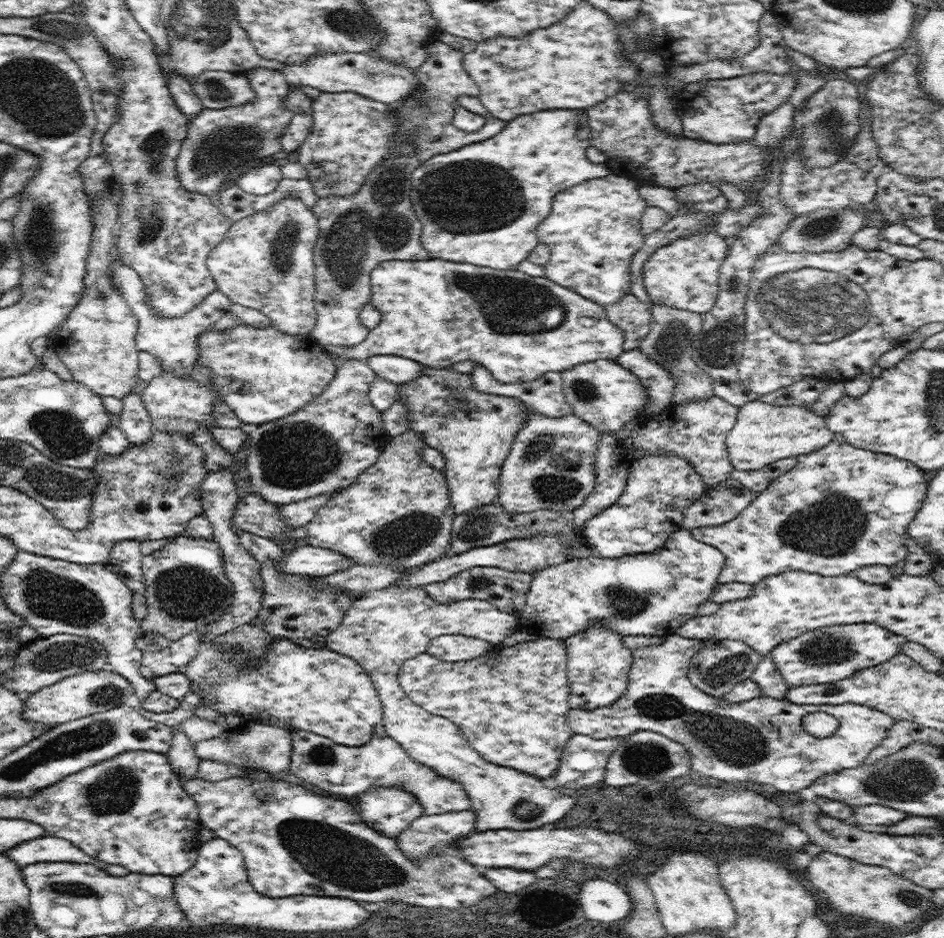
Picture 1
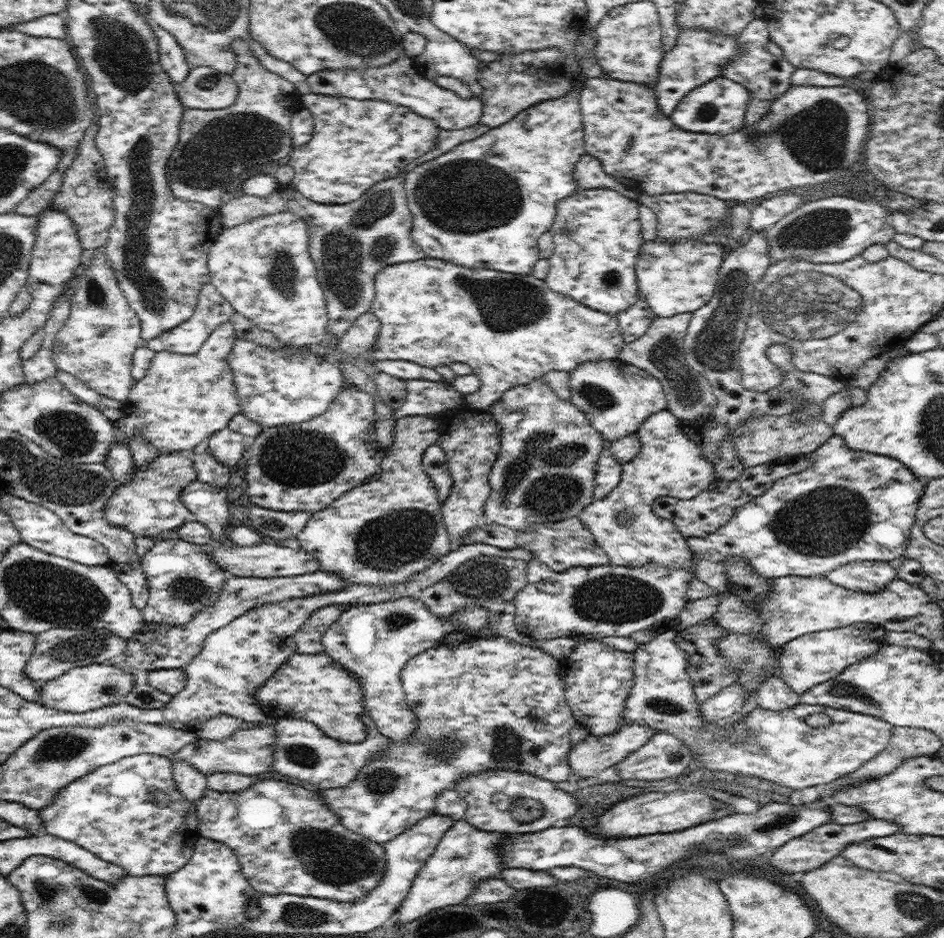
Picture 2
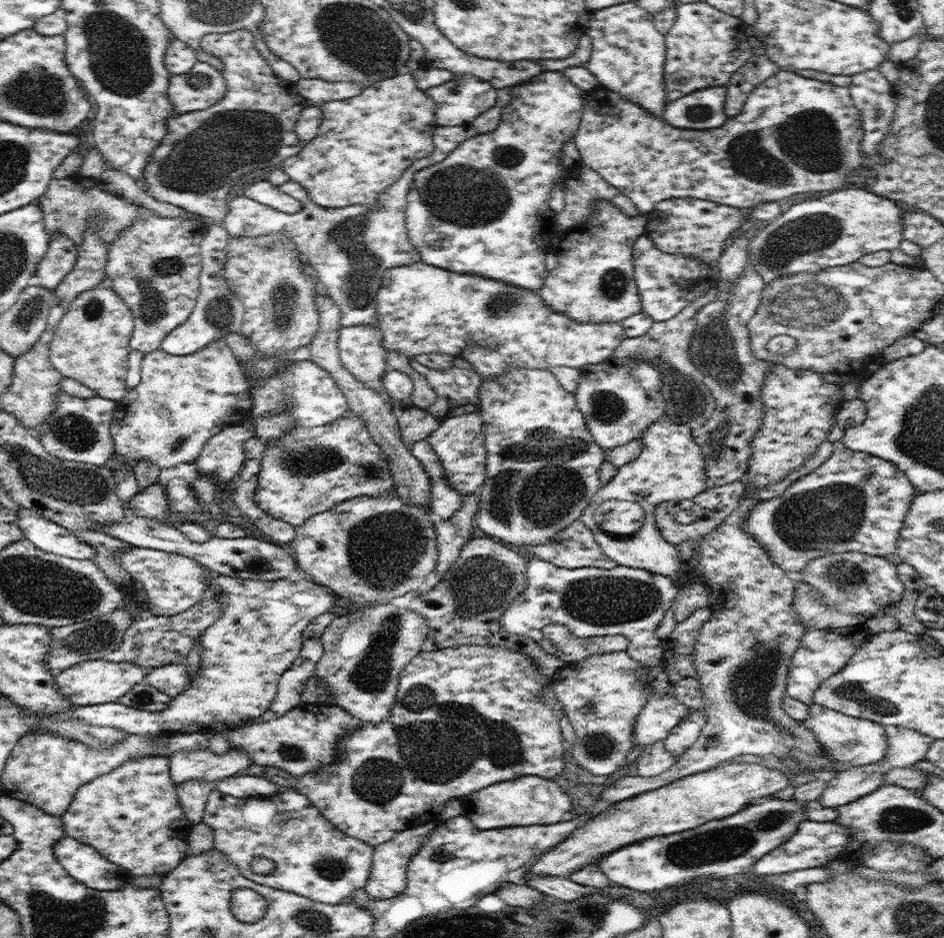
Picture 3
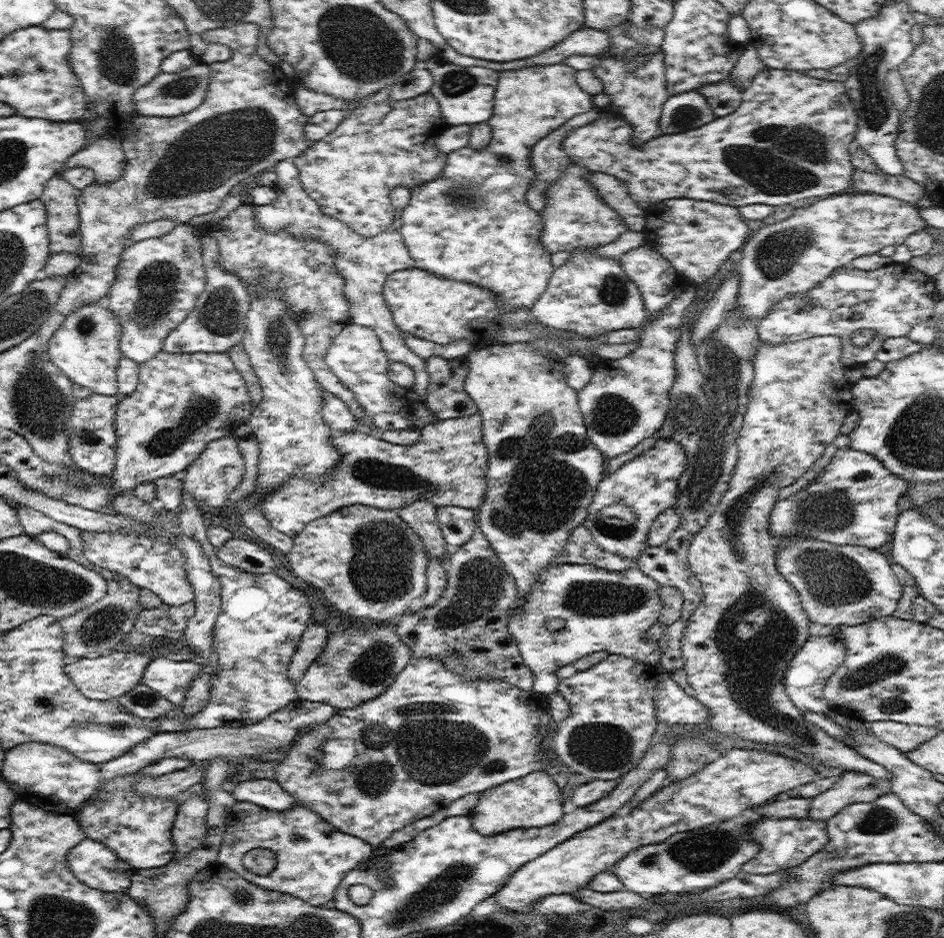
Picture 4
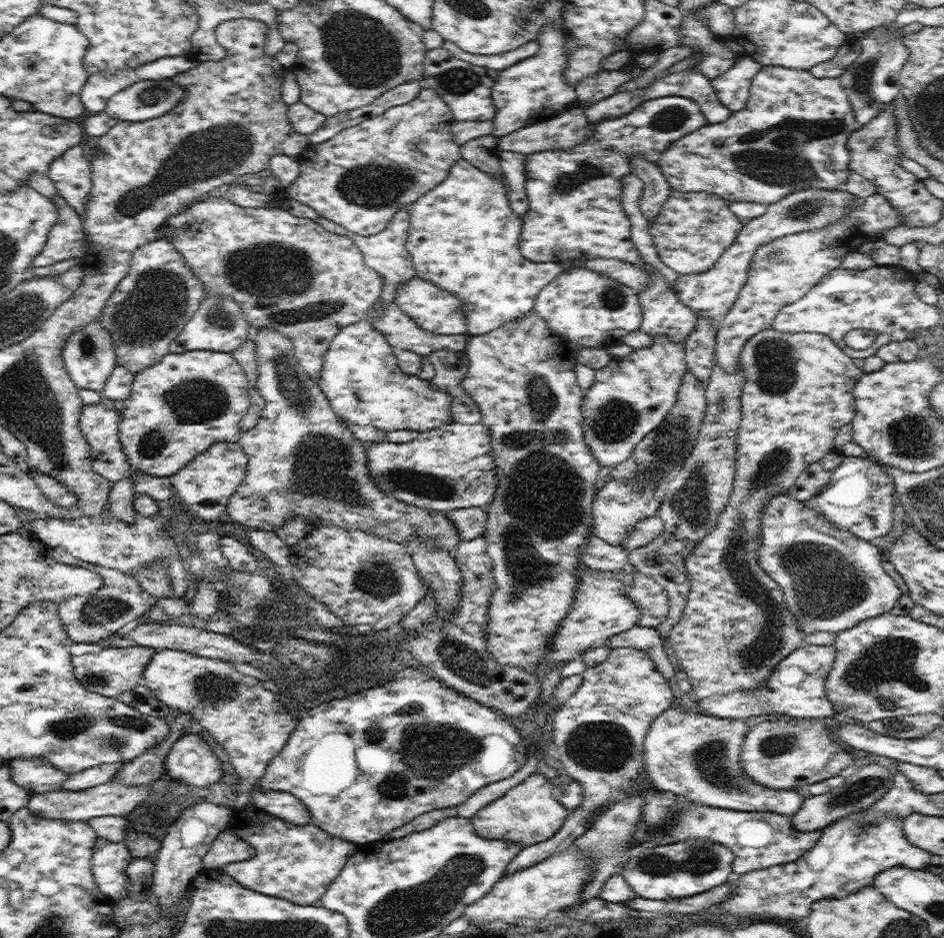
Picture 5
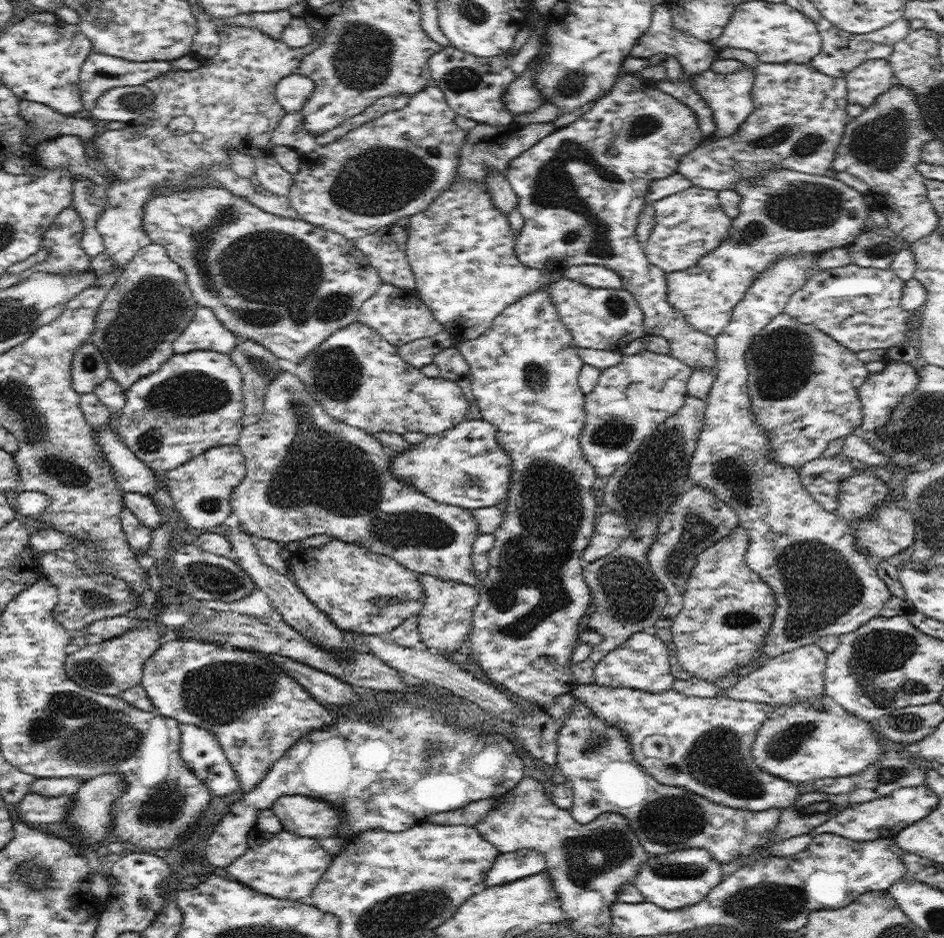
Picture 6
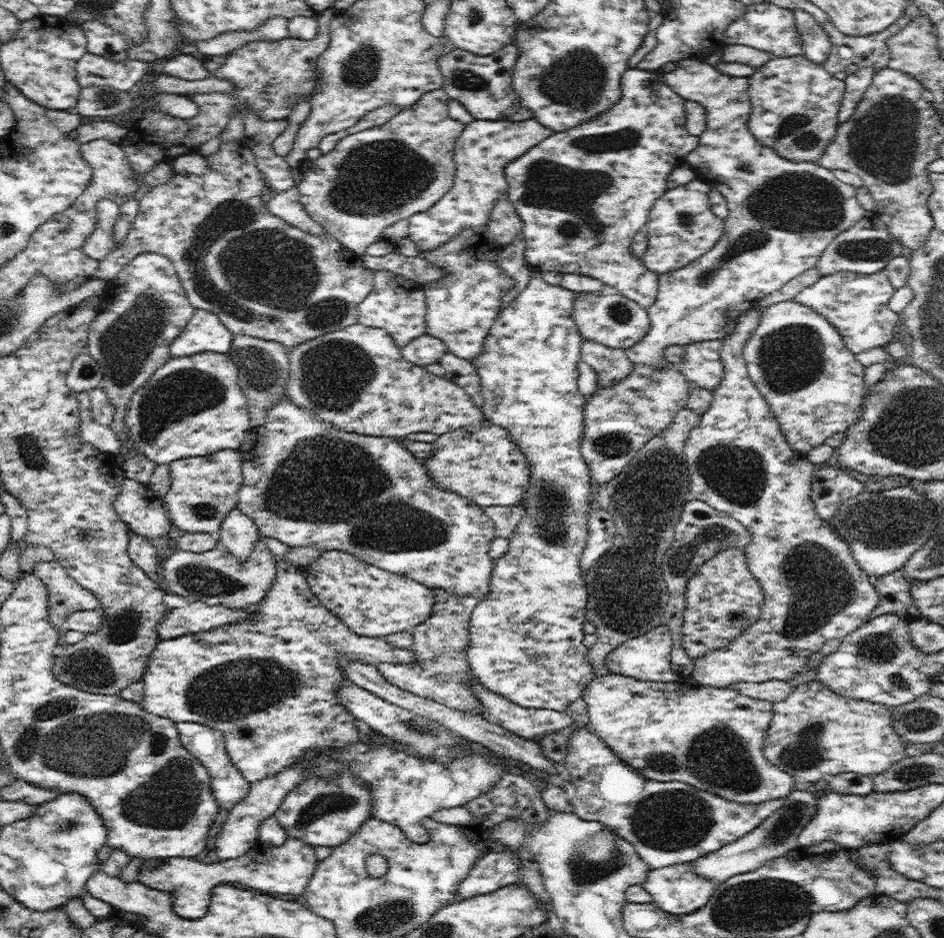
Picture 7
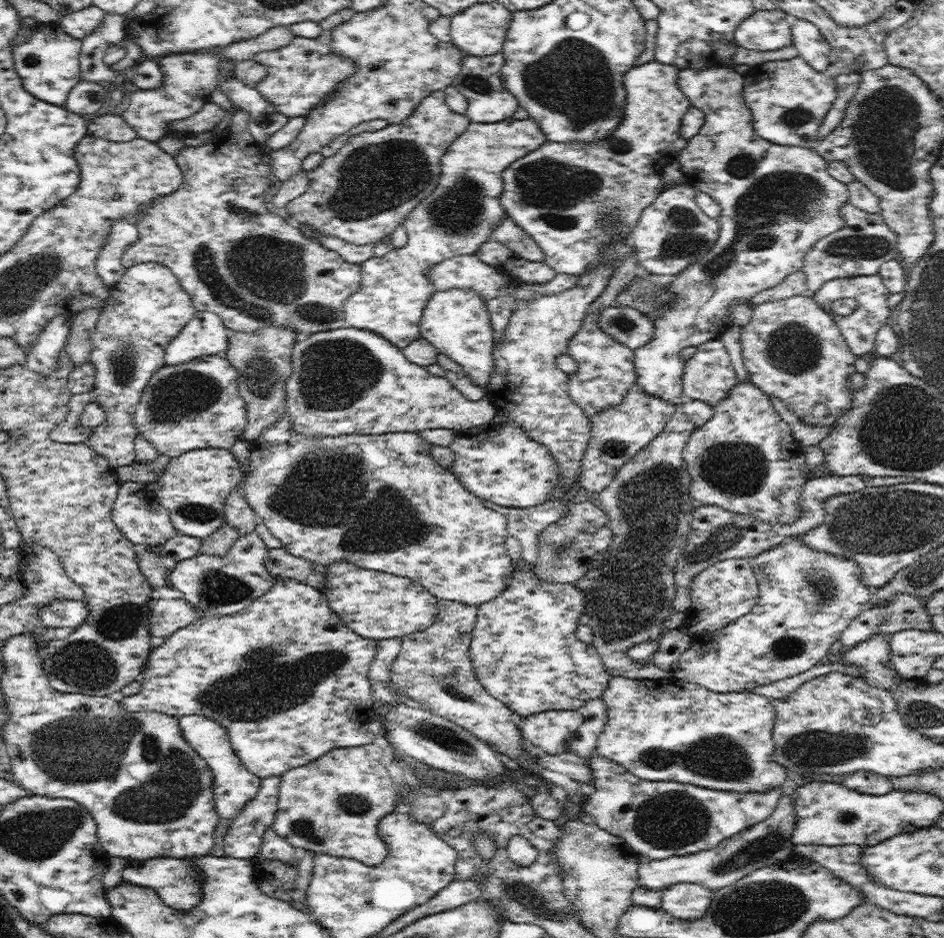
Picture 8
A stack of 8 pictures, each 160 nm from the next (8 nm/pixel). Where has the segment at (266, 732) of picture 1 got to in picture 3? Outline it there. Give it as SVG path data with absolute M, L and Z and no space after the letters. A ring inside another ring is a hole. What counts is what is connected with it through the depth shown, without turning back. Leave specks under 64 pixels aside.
M231 748L224 754L214 754L210 749L178 751L169 758L171 780L174 785L188 780L218 782L233 776L252 765L247 752Z

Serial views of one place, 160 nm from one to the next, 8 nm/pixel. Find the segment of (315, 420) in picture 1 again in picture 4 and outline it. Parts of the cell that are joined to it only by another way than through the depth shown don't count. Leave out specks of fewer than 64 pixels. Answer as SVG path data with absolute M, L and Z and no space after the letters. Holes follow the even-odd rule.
M479 413L455 419L436 420L421 429L418 442L410 446L386 442L365 429L348 431L344 434L333 433L329 442L343 455L329 477L323 483L315 483L304 477L292 477L277 491L265 496L264 504L261 506L262 512L276 530L294 538L309 522L354 504L398 512L402 506L414 504L414 501L429 500L436 508L456 506L478 509L482 506L486 494L486 473L489 463L489 454L483 441L482 425Z

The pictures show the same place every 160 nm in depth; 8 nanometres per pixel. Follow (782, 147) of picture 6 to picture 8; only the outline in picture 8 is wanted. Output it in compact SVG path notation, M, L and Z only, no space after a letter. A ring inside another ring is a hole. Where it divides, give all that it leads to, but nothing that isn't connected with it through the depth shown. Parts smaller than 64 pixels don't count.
M800 56L750 65L743 77L743 95L753 114L754 130L774 144L814 149L822 139L818 129L838 96L835 79L814 70Z

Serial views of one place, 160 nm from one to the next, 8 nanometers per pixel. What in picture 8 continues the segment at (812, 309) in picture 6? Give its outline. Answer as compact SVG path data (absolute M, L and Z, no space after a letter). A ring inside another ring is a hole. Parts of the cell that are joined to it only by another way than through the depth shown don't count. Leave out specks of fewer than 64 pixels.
M858 275L854 277L842 276L826 281L818 290L811 294L814 301L833 316L839 326L842 336L845 338L849 349L857 357L870 357L875 348L876 335L888 319L890 319L890 307L888 307L889 290L885 287L882 278L876 275ZM852 298L858 303L858 308L847 316L836 315L831 309L832 303L839 299Z

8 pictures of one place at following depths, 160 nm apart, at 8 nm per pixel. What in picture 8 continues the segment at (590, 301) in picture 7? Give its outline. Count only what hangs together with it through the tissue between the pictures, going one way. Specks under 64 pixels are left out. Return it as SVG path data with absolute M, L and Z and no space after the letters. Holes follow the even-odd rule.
M614 305L599 313L598 326L633 351L652 340L655 327L650 315Z

